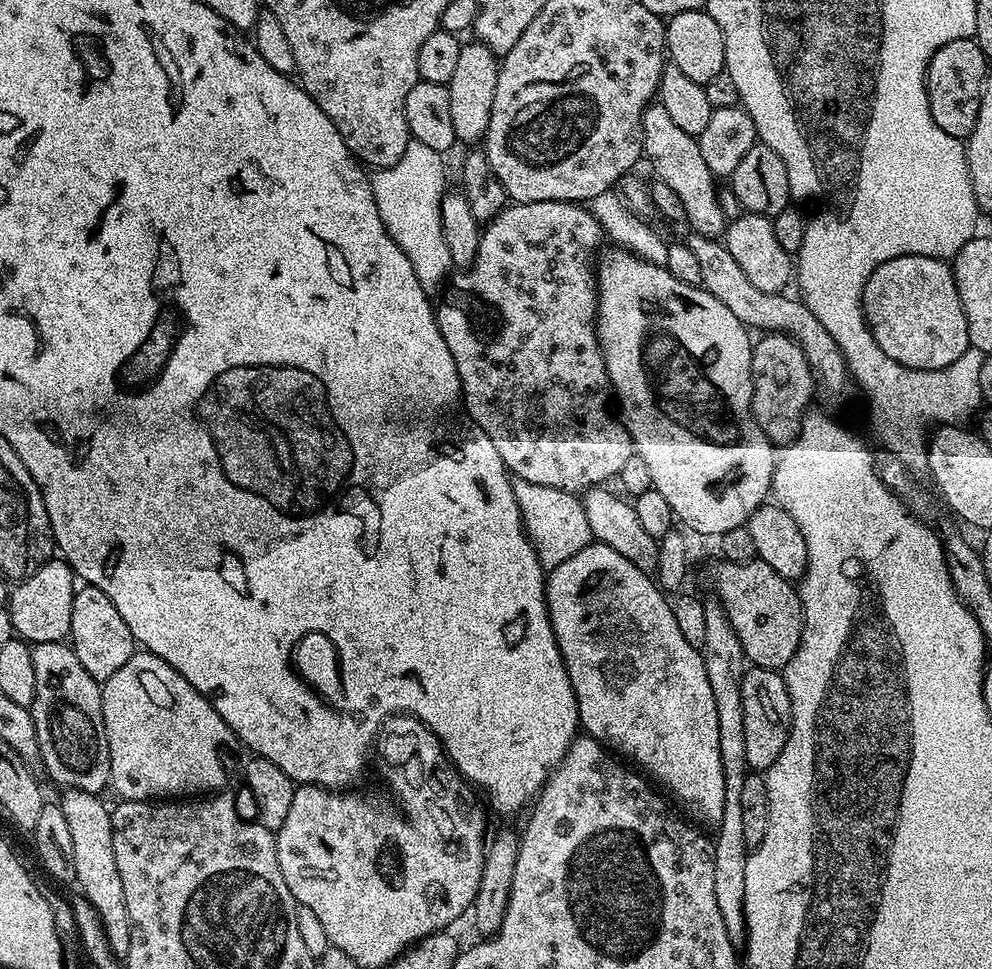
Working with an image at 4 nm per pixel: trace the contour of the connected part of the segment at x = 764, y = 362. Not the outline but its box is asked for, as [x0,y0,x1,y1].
[752,334,814,446]

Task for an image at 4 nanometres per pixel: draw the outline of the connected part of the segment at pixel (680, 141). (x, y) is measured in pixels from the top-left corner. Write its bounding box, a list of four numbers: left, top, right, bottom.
[642,102,726,238]

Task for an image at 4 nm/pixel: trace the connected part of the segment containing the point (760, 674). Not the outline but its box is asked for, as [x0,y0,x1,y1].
[742,667,792,774]

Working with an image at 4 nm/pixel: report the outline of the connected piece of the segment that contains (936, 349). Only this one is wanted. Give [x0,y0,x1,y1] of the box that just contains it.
[862,256,969,370]

